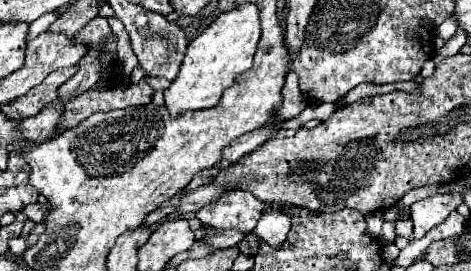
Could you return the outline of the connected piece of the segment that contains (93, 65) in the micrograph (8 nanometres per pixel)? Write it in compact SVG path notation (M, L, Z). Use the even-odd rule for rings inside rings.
M93 47L89 49L89 53L79 61L79 71L61 87L59 97L67 99L73 97L77 93L83 93L87 89L91 89L95 85L95 81L99 79L99 69L101 69L101 61L99 61L99 49Z

